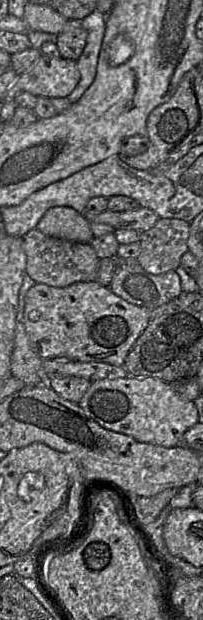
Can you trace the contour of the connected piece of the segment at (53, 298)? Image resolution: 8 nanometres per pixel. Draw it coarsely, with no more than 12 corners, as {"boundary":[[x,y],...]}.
{"boundary":[[96,281],[41,283],[22,315],[42,359],[123,366],[152,309]]}

